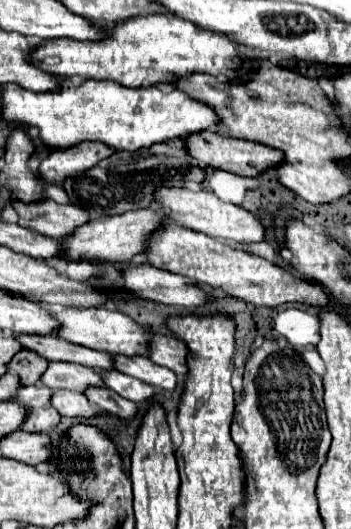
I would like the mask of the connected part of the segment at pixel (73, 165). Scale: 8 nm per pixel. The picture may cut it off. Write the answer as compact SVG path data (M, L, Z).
M81 142L67 150L55 150L49 158L41 160L41 178L45 178L45 182L55 182L57 186L61 186L61 182L69 174L87 170L103 158L109 158L113 152L115 150L105 142Z

